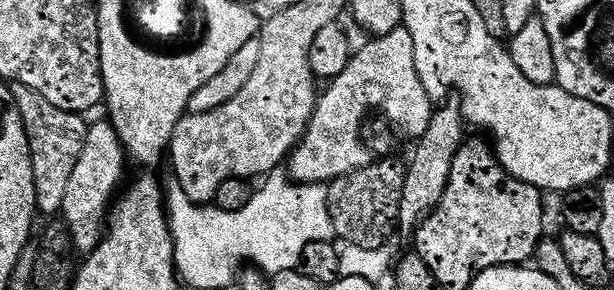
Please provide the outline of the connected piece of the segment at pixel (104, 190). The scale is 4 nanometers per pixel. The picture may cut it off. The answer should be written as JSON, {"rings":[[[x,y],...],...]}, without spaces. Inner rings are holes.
{"rings":[[[100,117],[97,123],[89,122],[86,141],[82,141],[82,153],[78,153],[78,161],[74,161],[74,169],[70,173],[59,210],[59,214],[64,215],[63,226],[66,228],[71,246],[77,252],[78,250],[80,253],[93,251],[102,238],[102,224],[121,186],[119,183],[124,175],[124,163],[126,164],[124,147],[107,118]]]}

